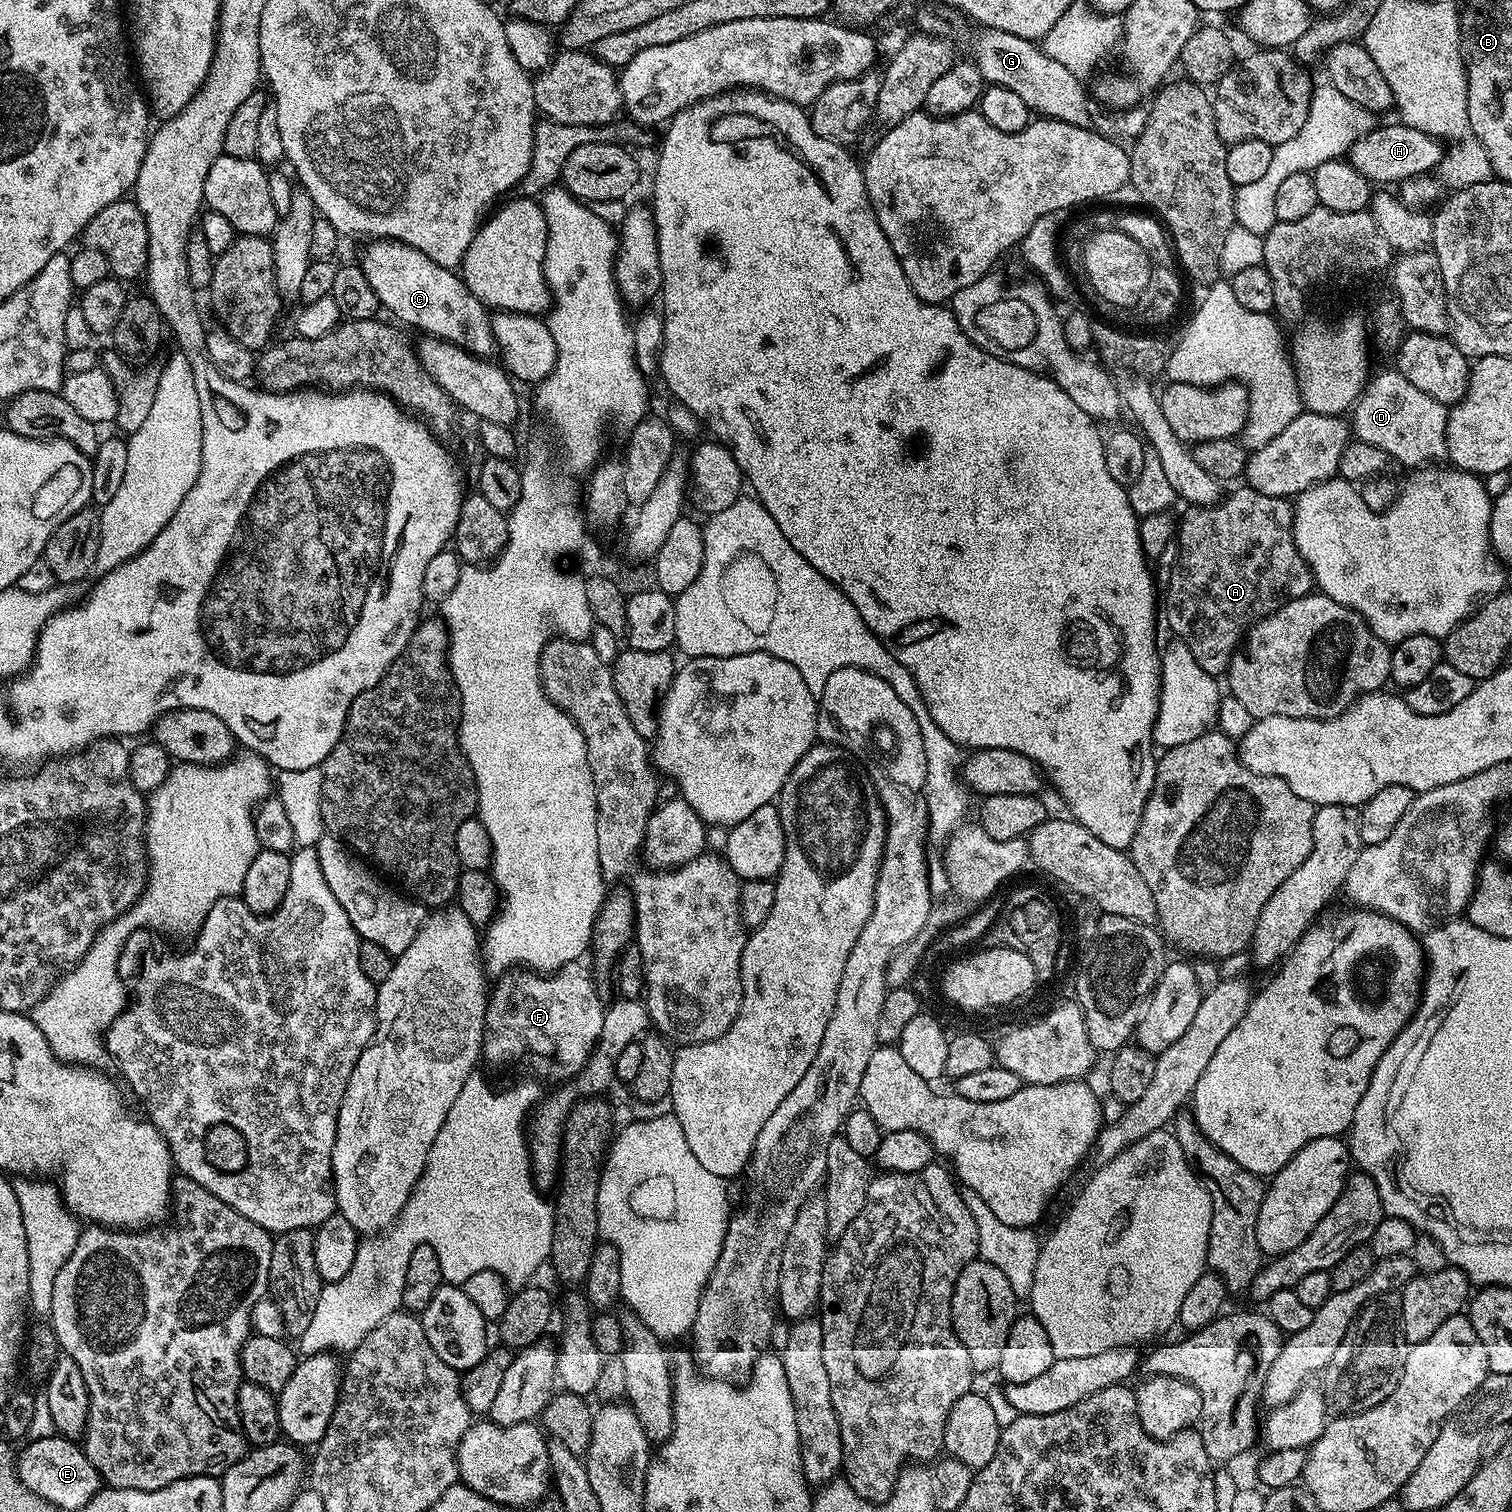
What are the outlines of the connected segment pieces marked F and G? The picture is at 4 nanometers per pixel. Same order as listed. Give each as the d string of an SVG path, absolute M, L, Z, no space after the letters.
M572 960L556 972L547 974L519 966L503 973L497 979L500 981L491 987L488 994L488 1009L484 1019L483 1059L492 1064L512 1064L523 1056L532 1055L555 1082L568 1082L575 1078L592 1056L594 1046L602 1034L602 1018L606 1011L605 1001L600 1001L600 994L592 981L593 973L589 965L585 964L580 960Z
M986 28L977 33L972 40L970 56L978 66L985 85L1006 86L1006 90L1014 90L1014 94L1022 97L1022 102L1026 102L1030 110L1036 111L1037 108L1041 117L1065 120L1117 142L1131 142L1138 134L1142 134L1142 126L1146 126L1148 117L1147 107L1109 110L1095 95L1089 94L1089 91L1087 94L1084 90L1085 81L1081 77L1066 70L1062 62L1054 62L1054 58L1046 55L1039 43L1018 38L1018 34L1006 34L997 28Z

